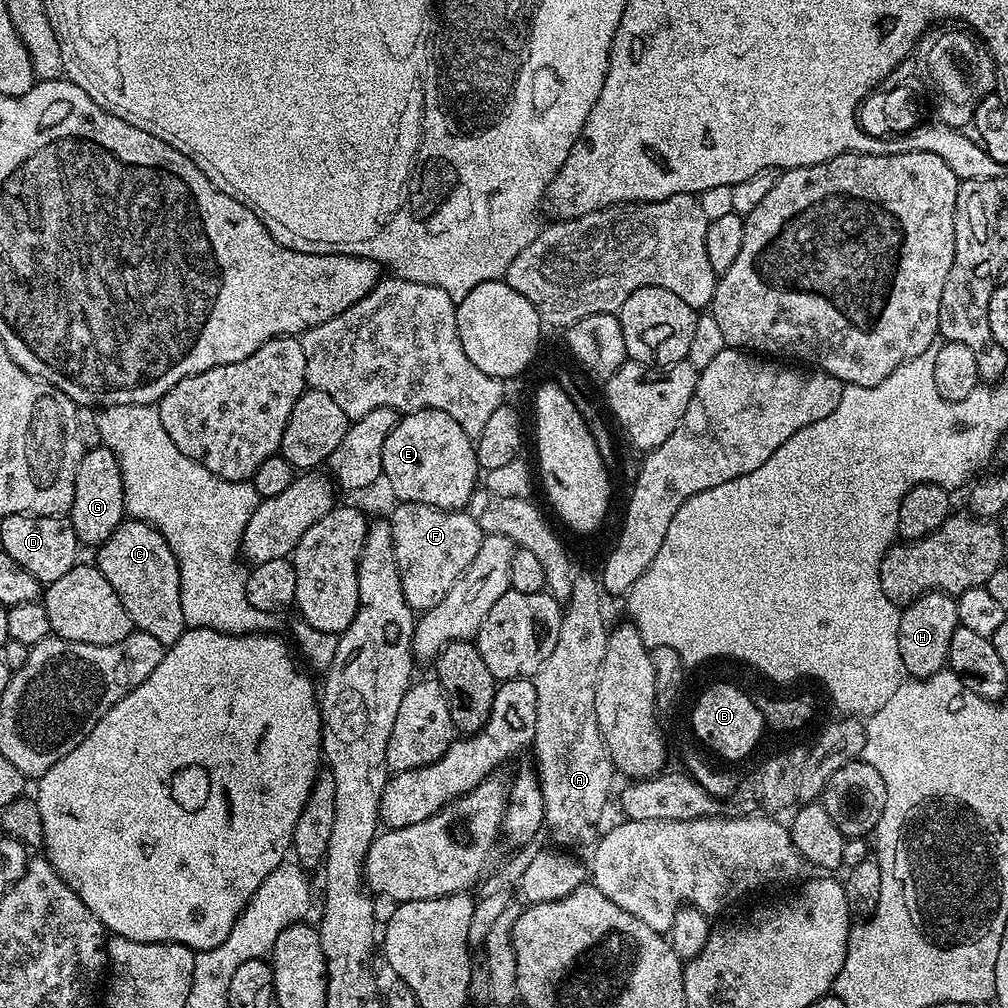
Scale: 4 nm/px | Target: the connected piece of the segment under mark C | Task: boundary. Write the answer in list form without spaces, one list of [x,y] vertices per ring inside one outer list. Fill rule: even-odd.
[[[128,518],[116,527],[105,544],[99,545],[97,552],[100,553],[94,557],[94,563],[114,586],[118,598],[122,598],[122,606],[126,606],[133,625],[158,638],[165,646],[176,644],[186,631],[180,597],[180,567],[164,535],[151,524]]]

